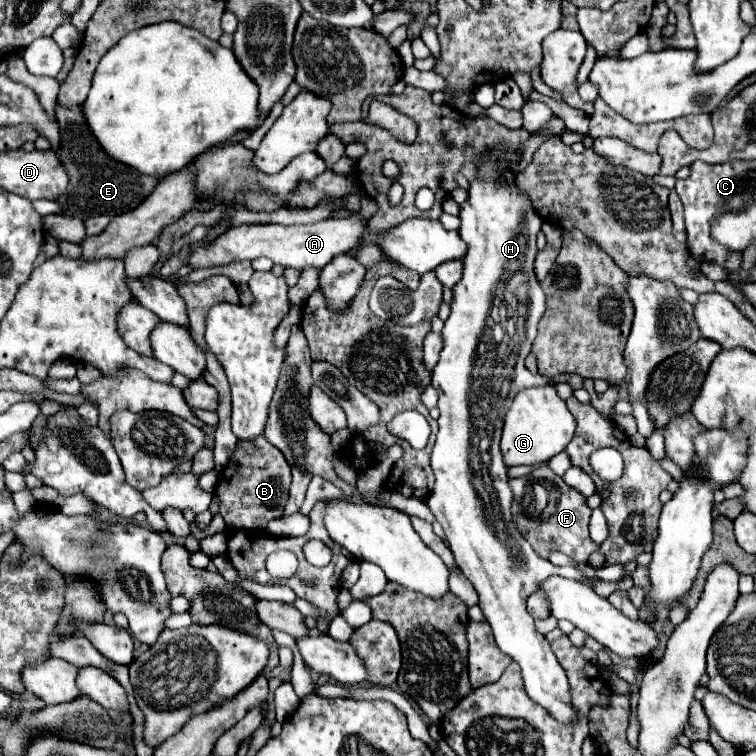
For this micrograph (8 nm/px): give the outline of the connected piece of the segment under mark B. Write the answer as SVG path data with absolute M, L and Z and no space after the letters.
M264 436L254 442L238 442L230 464L218 476L218 486L214 494L222 502L220 514L224 516L228 526L264 530L270 520L282 516L288 502L290 480L292 476L286 458Z

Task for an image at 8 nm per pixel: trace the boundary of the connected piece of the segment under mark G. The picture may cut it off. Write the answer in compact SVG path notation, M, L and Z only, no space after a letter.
M552 386L526 388L516 394L502 430L502 456L506 466L536 466L548 462L562 452L574 436L574 416L568 412L566 402L556 394Z

